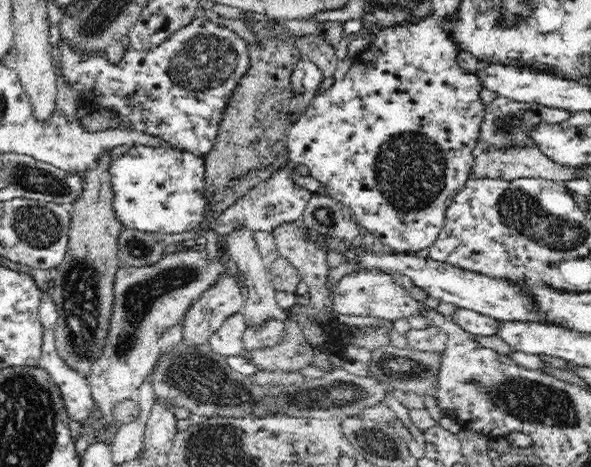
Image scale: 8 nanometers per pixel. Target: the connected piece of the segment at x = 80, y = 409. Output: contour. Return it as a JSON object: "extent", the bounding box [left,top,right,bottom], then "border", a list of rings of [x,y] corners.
{"extent":[38,331,93,422],"border":[[[53,331],[43,333],[43,346],[38,368],[48,372],[50,379],[60,390],[65,409],[78,422],[93,409],[89,381],[82,374],[68,367],[58,355]]]}

